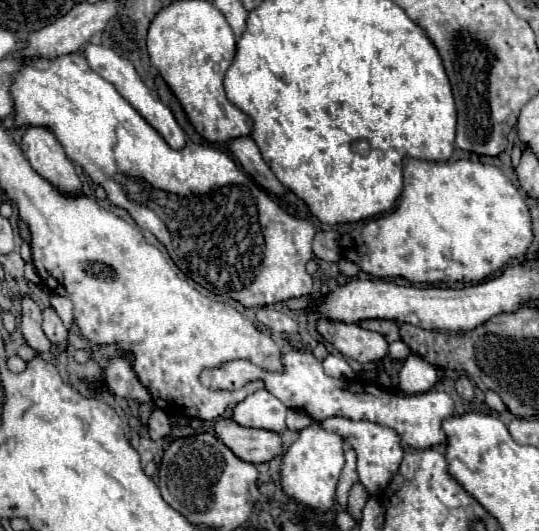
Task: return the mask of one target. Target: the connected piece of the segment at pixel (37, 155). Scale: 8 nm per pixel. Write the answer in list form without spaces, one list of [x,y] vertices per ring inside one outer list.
[[[28,128],[22,138],[22,152],[30,166],[66,196],[82,194],[82,182],[74,164],[64,154],[60,142],[48,128]]]

